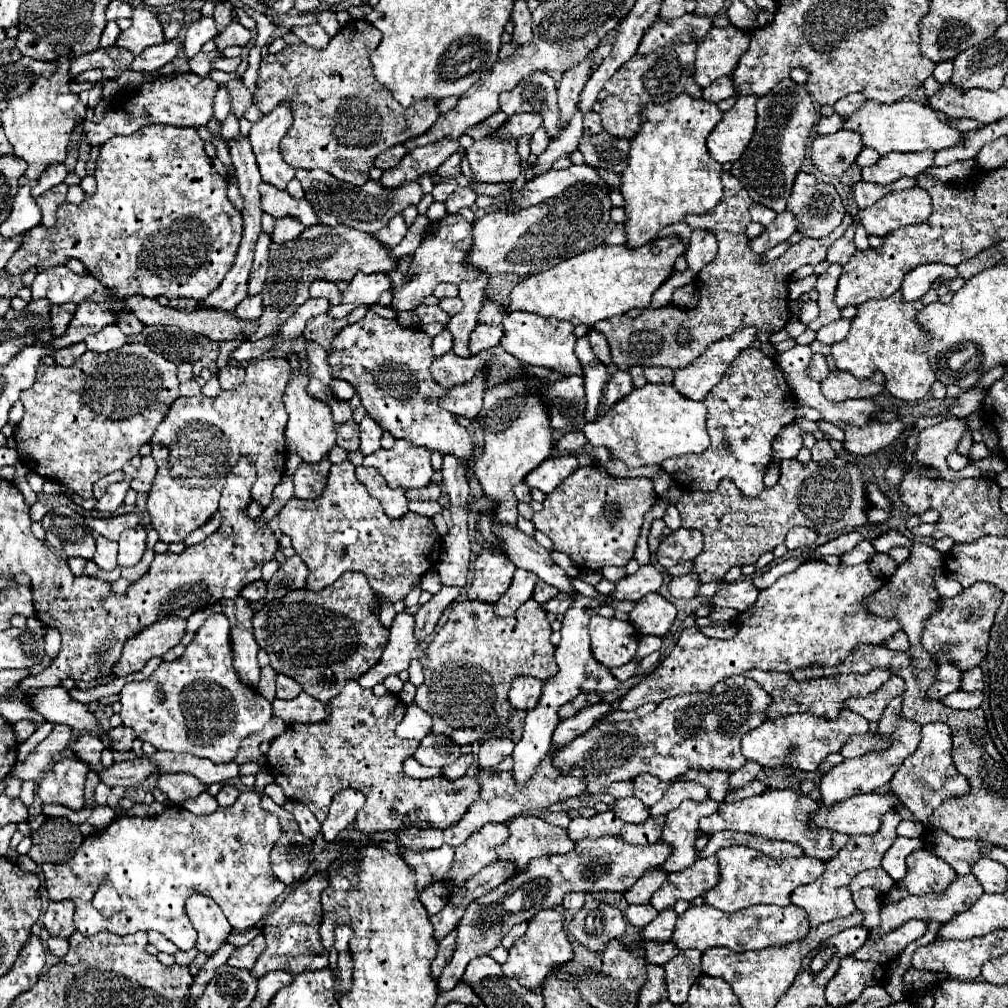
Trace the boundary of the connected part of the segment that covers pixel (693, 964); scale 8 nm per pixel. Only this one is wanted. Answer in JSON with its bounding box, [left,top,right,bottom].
[664,949,702,1003]

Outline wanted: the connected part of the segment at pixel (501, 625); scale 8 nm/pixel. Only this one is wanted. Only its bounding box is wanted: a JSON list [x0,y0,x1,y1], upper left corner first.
[414,599,558,745]

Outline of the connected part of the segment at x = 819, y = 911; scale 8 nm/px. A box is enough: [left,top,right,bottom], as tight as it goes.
[791,811,902,927]

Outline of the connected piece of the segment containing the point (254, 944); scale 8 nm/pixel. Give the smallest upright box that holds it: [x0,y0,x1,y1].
[228,933,266,969]

